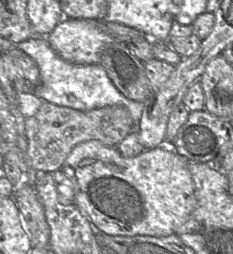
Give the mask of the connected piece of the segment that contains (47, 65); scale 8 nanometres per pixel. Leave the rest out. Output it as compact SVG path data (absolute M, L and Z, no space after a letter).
M47 38L28 39L16 46L30 56L39 68L40 83L32 90L43 101L84 112L113 105L123 106L129 111L136 129L145 104L127 99L113 84L101 63L81 65L68 62L52 49Z

